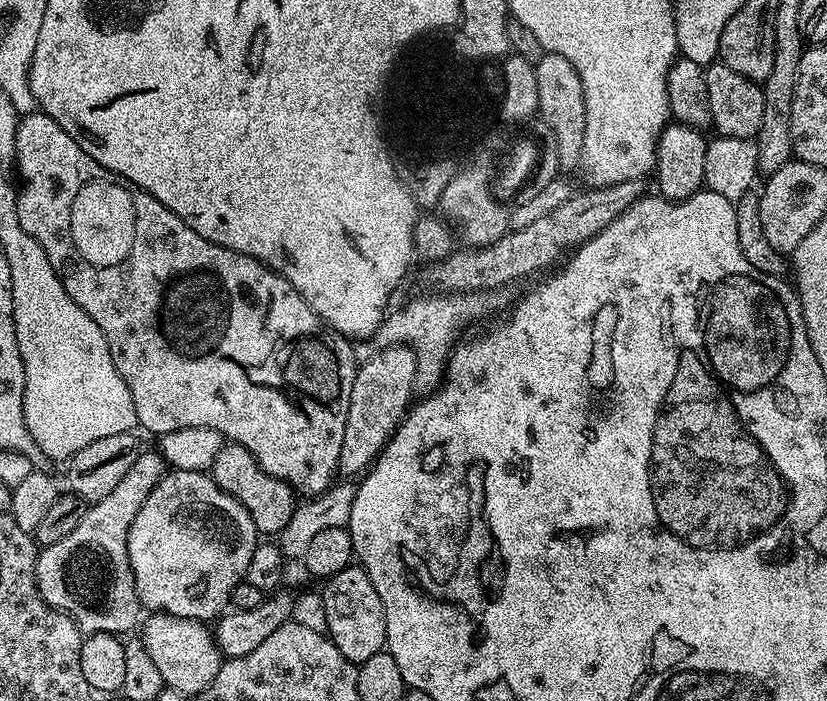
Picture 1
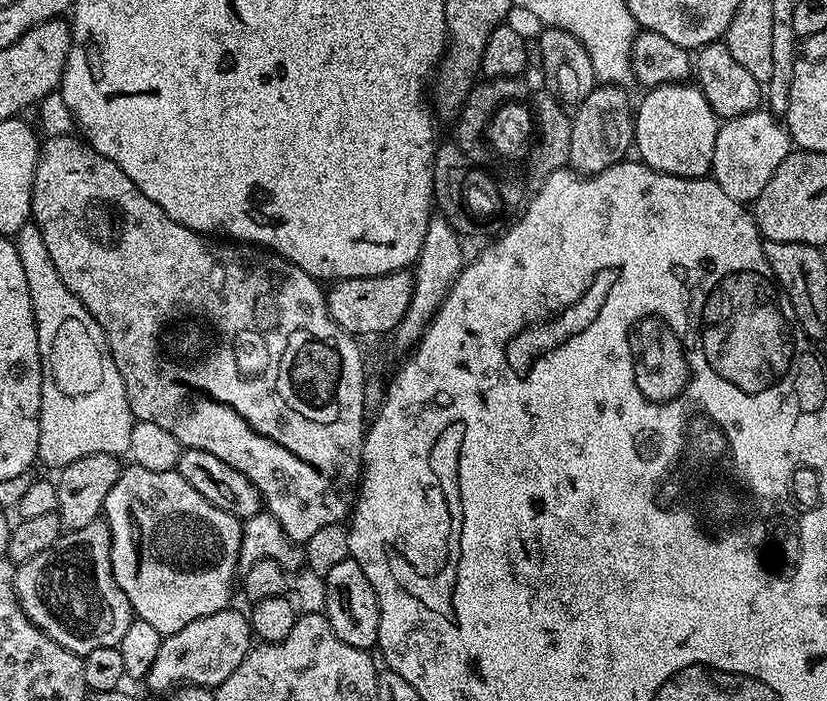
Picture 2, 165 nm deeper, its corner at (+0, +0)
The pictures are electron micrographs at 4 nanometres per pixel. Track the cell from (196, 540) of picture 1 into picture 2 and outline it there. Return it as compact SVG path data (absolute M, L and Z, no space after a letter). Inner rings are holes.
M132 464L121 471L118 482L106 494L106 502L102 513L103 519L108 521L108 529L112 535L112 549L110 550L110 562L112 563L112 573L126 598L130 602L135 619L150 622L154 630L158 630L161 637L174 634L182 630L182 626L190 626L190 622L198 622L198 618L206 618L206 614L218 614L224 608L229 607L232 596L232 575L237 575L238 565L240 563L240 547L242 546L242 521L234 514L226 514L226 510L218 510L214 502L206 502L186 478L175 470L170 472L159 472L158 470L142 470L142 466Z

